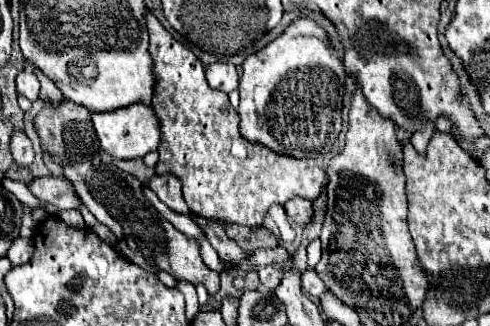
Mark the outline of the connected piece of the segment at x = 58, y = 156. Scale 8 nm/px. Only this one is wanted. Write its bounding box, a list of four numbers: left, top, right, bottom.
[35,100,99,166]

